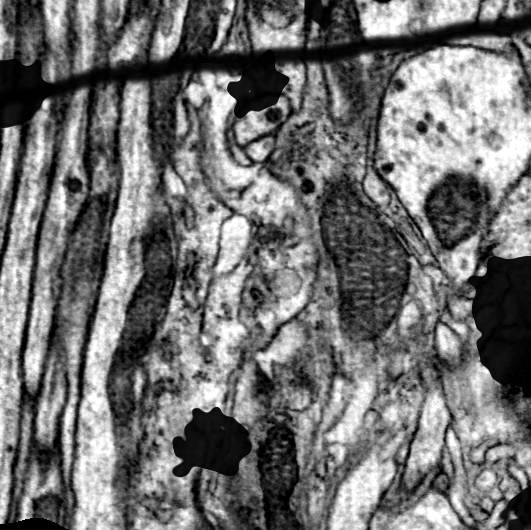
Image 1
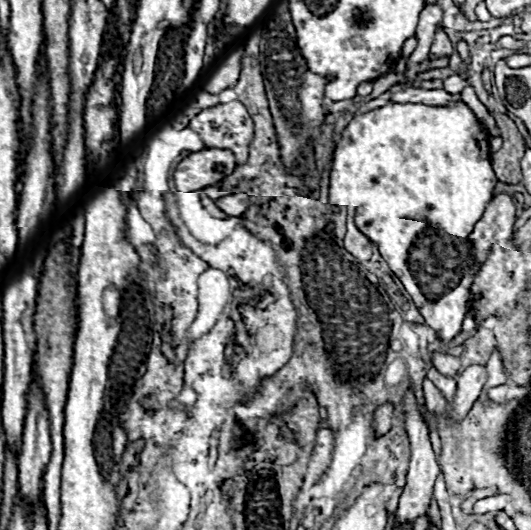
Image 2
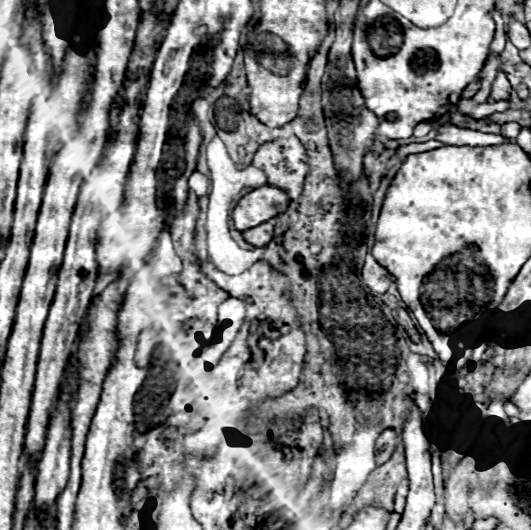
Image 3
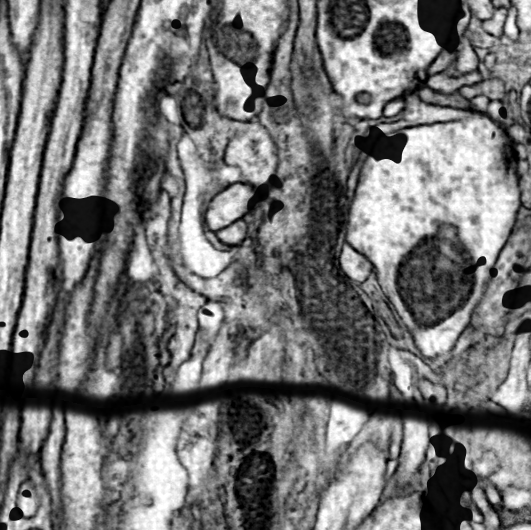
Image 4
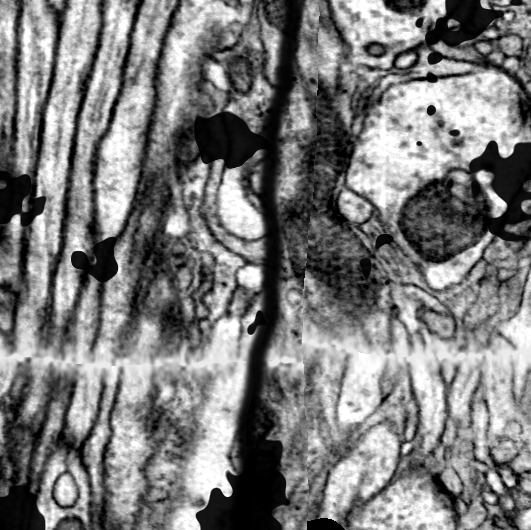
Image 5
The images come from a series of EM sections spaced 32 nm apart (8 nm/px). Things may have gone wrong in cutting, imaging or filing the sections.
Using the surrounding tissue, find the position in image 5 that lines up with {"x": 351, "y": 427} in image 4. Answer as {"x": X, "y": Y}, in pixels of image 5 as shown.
{"x": 363, "y": 409}

